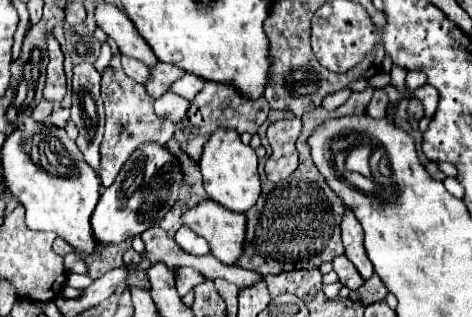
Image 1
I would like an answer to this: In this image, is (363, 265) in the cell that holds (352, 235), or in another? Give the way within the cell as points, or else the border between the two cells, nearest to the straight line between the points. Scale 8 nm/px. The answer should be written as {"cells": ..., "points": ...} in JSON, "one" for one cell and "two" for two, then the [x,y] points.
{"cells":"one","points":[[357,250]]}

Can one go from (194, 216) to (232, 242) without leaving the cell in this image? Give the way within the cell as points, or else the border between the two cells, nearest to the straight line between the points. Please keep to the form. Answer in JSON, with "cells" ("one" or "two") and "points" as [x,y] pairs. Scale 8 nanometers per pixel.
{"cells":"one","points":[[212,213]]}

